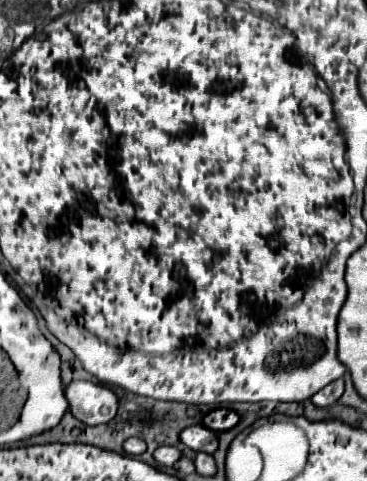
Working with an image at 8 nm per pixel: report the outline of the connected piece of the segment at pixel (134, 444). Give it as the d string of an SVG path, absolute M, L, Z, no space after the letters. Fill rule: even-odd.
M129 438L129 440L125 440L125 444L123 444L123 450L125 450L125 454L129 454L129 456L139 456L141 452L145 452L145 448L147 448L147 444L145 444L141 438Z

